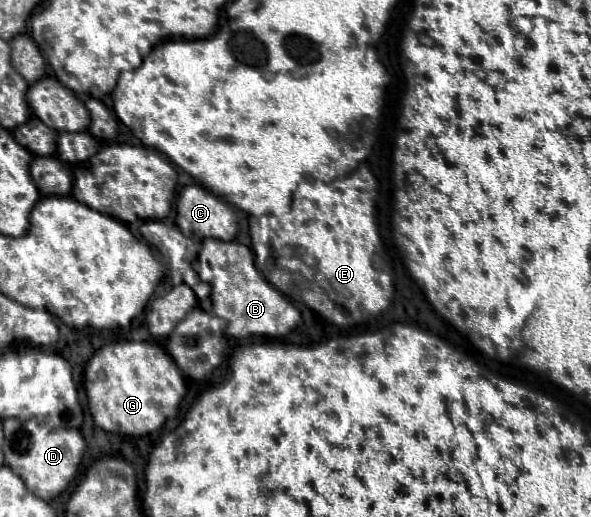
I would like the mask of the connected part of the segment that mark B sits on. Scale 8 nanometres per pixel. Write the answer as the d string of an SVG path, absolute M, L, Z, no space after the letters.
M206 238L202 242L202 252L199 252L193 267L198 273L200 279L212 286L211 302L212 312L216 316L222 316L228 322L226 334L234 336L234 338L246 338L250 334L260 334L260 336L286 336L290 330L294 330L294 326L300 322L300 312L296 306L290 304L290 300L286 300L272 284L268 284L260 272L254 266L254 254L248 246L240 244L240 242L220 242L220 240L210 240Z

